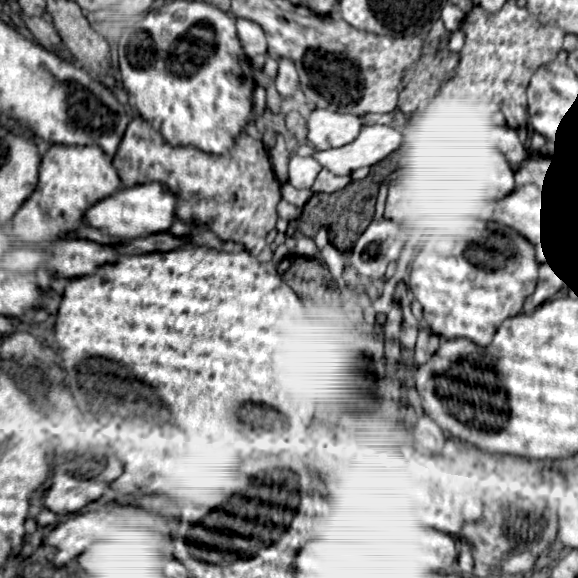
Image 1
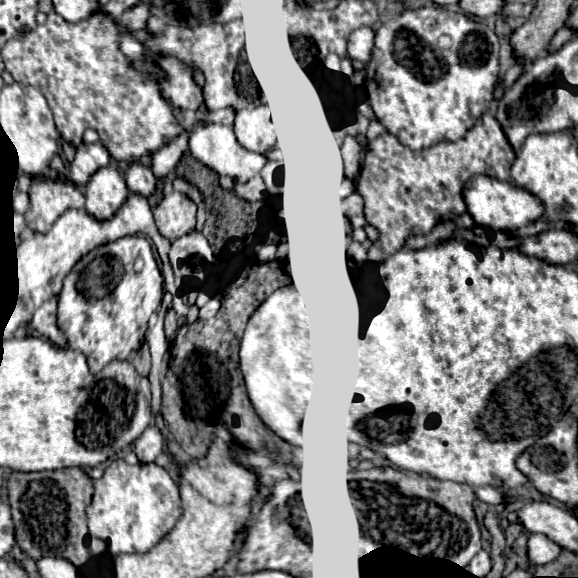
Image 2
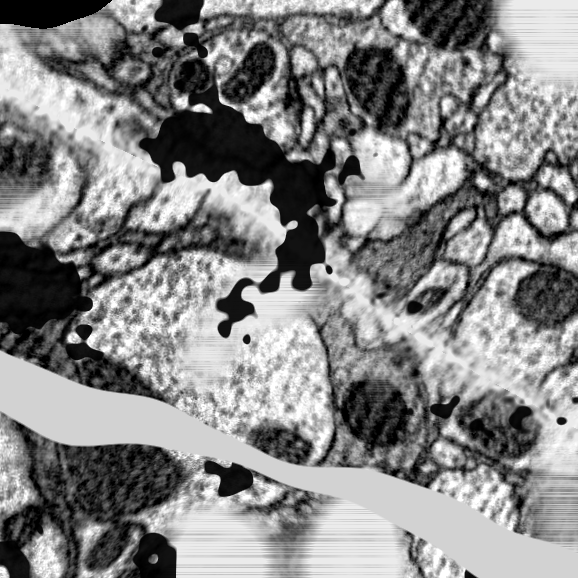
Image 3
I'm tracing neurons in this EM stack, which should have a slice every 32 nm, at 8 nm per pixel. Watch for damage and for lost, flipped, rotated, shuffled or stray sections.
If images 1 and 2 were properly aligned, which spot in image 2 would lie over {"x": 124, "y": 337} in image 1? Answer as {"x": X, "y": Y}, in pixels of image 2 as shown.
{"x": 527, "y": 329}

